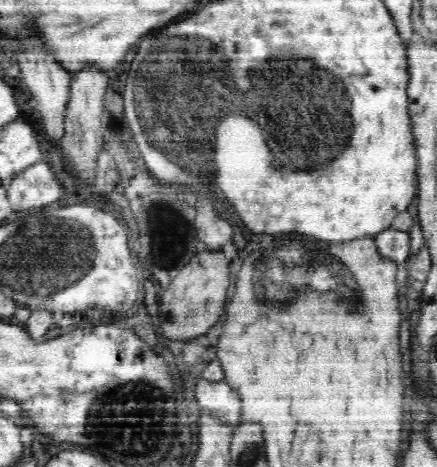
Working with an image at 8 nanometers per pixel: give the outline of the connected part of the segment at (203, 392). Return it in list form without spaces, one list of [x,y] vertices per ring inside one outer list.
[[[200,378],[194,384],[194,393],[202,408],[205,408],[216,420],[224,424],[237,426],[240,419],[240,398],[238,391],[230,388],[228,383],[210,382]]]

